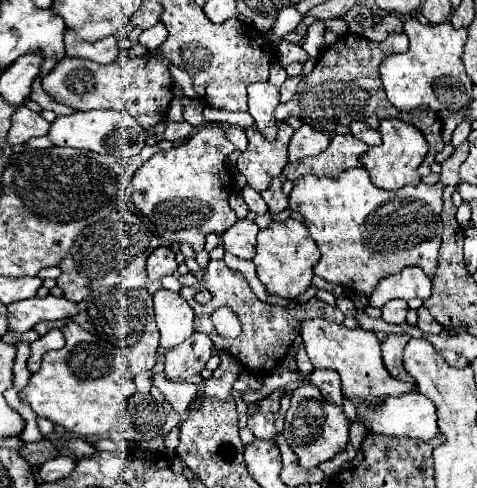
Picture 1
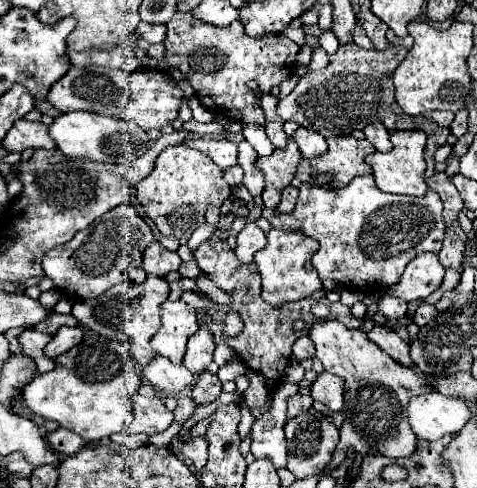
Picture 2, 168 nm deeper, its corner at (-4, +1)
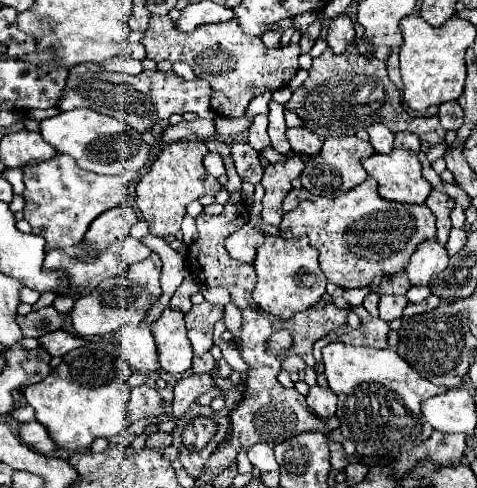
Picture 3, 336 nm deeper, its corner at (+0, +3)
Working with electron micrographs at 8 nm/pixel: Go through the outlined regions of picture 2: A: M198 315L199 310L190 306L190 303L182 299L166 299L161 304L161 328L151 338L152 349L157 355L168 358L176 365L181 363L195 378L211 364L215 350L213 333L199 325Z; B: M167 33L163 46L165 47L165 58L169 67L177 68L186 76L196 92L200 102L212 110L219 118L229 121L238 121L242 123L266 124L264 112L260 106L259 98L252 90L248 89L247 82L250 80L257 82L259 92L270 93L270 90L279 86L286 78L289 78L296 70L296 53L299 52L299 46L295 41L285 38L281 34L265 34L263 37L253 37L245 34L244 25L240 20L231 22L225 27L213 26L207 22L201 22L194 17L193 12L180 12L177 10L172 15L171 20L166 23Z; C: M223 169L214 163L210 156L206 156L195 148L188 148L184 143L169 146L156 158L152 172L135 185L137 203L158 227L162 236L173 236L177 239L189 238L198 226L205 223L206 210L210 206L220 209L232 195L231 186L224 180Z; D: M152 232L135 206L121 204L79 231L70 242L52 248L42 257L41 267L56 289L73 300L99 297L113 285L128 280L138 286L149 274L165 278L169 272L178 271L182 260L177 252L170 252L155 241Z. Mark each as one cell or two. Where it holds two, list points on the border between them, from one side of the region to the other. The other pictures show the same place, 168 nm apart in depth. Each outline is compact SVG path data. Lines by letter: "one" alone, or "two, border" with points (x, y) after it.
A: two, border (200, 326), (187, 340), (181, 362)
B: one
C: one
D: two, border (154, 241), (143, 252), (141, 266), (147, 274)

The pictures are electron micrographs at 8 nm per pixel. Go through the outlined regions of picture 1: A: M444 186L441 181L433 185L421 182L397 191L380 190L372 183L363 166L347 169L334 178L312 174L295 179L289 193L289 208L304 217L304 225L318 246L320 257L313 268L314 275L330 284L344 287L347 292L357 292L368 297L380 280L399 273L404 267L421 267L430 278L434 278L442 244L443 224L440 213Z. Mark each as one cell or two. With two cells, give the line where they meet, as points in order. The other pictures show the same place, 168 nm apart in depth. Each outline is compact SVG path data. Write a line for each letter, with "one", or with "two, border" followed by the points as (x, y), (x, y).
A: one

